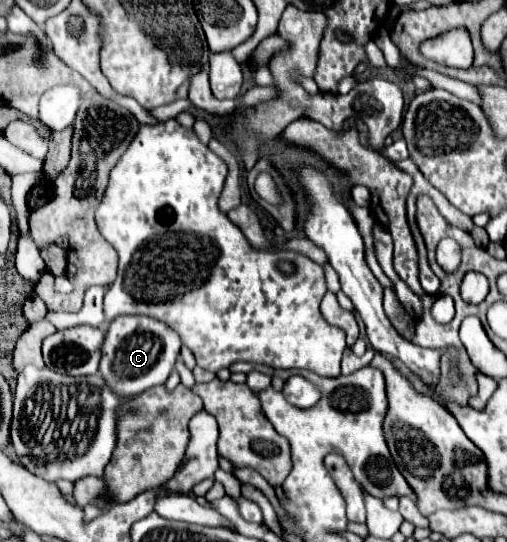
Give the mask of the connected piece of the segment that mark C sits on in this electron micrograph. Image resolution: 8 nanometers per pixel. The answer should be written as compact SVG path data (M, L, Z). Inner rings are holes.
M124 315L108 325L104 345L102 345L102 359L100 359L100 377L104 383L118 393L118 397L136 397L142 391L162 385L180 353L180 337L172 331L166 323L156 321L152 317L138 317L138 315Z

